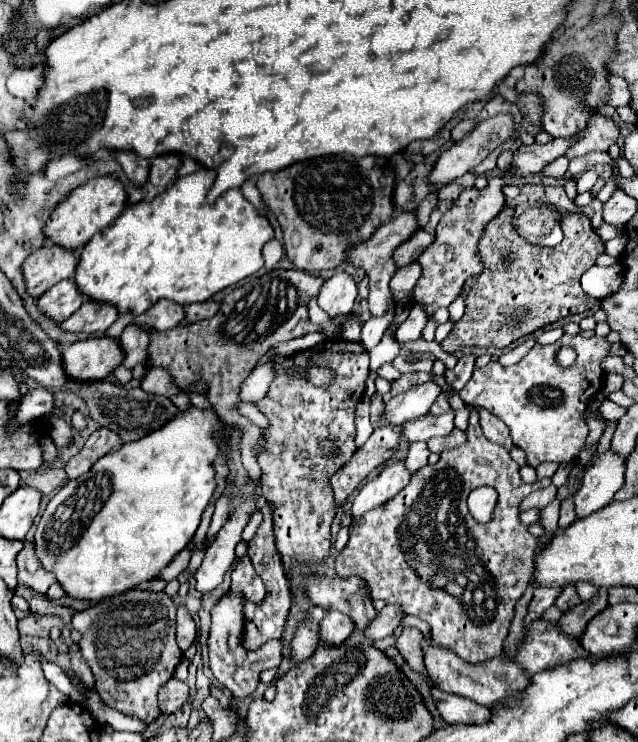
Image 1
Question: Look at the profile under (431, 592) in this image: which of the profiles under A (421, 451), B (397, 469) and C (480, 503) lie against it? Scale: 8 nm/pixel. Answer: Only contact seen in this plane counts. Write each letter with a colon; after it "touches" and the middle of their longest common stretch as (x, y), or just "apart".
A: touches (419, 467)
B: touches (385, 501)
C: touches (494, 509)

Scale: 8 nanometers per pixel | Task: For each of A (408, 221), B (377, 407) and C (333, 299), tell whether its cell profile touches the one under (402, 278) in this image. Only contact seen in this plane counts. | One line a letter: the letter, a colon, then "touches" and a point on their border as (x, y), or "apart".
A: touches (389, 287)
B: apart
C: apart

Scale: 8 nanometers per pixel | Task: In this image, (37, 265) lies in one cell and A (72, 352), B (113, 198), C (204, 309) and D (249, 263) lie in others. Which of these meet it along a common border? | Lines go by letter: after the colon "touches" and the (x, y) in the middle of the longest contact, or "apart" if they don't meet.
A: apart
B: touches (63, 246)
C: apart
D: touches (77, 265)

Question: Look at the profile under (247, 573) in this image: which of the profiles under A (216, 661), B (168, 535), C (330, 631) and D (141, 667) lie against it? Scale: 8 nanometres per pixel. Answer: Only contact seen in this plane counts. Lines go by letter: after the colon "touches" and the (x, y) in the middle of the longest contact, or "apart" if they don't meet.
A: touches (239, 591)
B: apart
C: apart
D: apart

